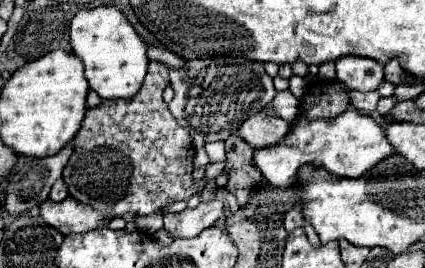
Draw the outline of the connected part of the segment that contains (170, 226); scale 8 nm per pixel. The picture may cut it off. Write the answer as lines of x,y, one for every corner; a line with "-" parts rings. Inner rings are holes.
211,200
203,202
197,208
187,208
183,212
163,212
165,230
175,238
193,238
205,228
211,228
223,214
223,202

